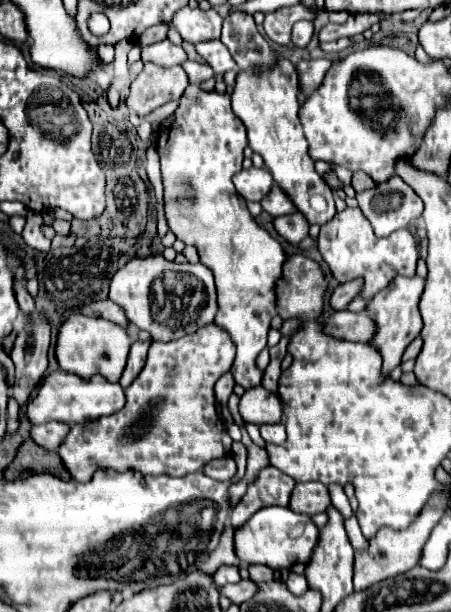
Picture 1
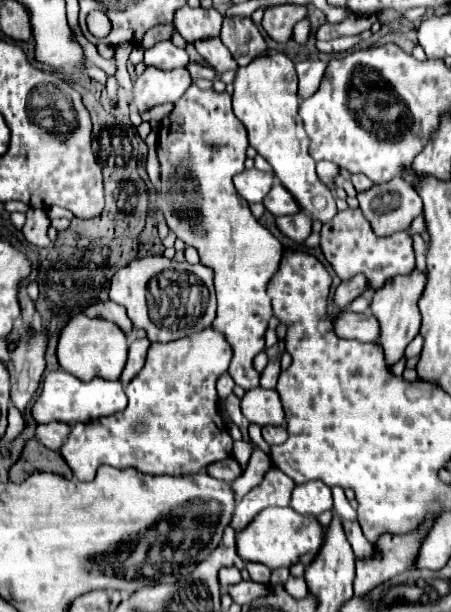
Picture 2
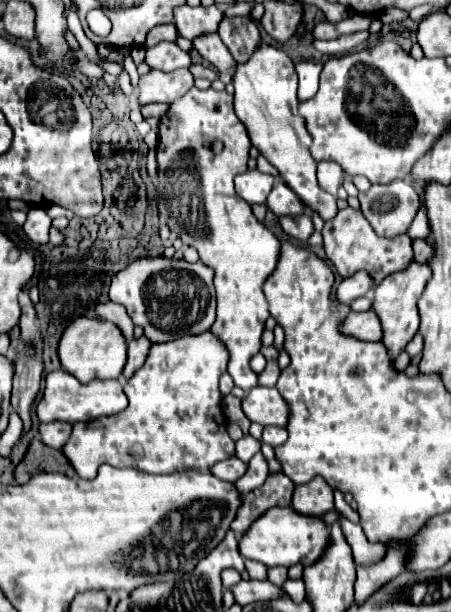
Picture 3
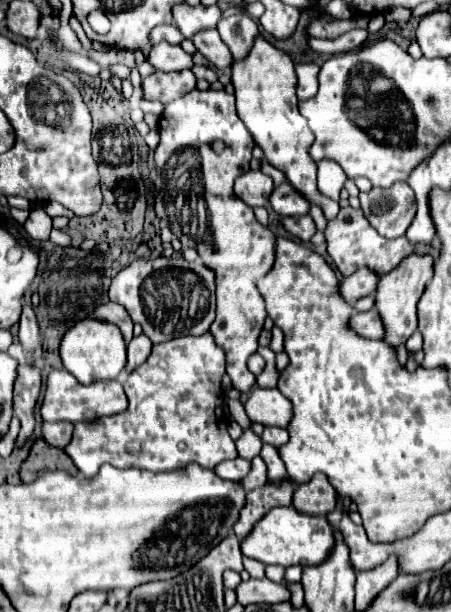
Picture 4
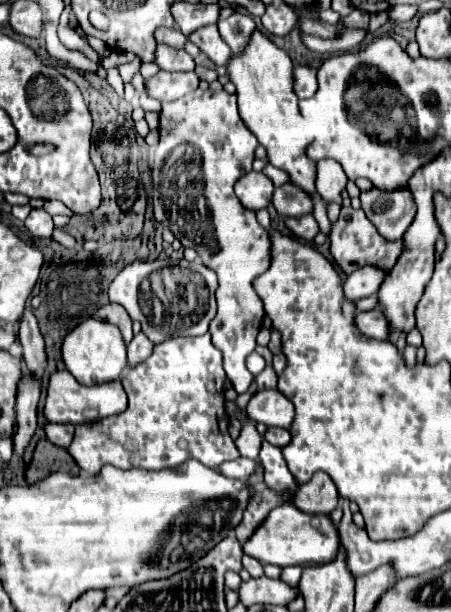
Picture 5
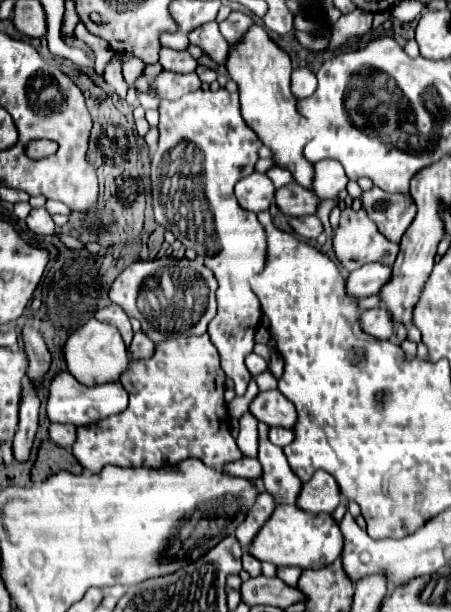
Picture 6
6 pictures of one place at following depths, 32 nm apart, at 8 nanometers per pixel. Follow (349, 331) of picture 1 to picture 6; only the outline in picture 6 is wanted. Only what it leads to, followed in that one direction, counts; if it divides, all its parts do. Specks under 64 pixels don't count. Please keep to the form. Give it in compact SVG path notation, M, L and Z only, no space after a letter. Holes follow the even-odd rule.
M384 306L364 310L360 314L360 328L378 340L388 340L394 334L394 324L392 320L388 320L388 312L384 312Z

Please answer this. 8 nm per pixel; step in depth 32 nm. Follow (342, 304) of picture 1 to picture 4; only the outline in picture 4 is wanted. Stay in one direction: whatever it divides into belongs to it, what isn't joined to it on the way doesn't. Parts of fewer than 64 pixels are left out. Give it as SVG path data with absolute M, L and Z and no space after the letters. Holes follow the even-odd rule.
M360 268L352 276L344 278L338 290L348 304L354 304L358 298L372 294L376 290L376 284L378 284L378 276L372 276L372 272L368 272L366 268Z

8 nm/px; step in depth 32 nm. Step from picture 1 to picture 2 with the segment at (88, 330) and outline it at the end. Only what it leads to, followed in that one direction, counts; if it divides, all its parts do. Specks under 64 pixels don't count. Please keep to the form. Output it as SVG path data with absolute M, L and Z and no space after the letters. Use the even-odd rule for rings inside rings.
M84 314L72 316L68 324L60 332L58 340L58 362L62 370L74 374L76 378L88 382L96 376L104 380L118 380L128 354L128 338L122 328L102 318L88 318Z

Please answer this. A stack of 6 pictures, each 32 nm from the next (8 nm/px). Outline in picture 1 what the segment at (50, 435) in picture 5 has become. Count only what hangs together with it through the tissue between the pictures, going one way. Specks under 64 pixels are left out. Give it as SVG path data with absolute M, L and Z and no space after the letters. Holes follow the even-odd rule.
M52 422L52 424L44 424L44 426L34 426L30 430L30 438L40 444L44 450L56 450L64 436L68 434L68 426L66 424L60 424L60 422Z

